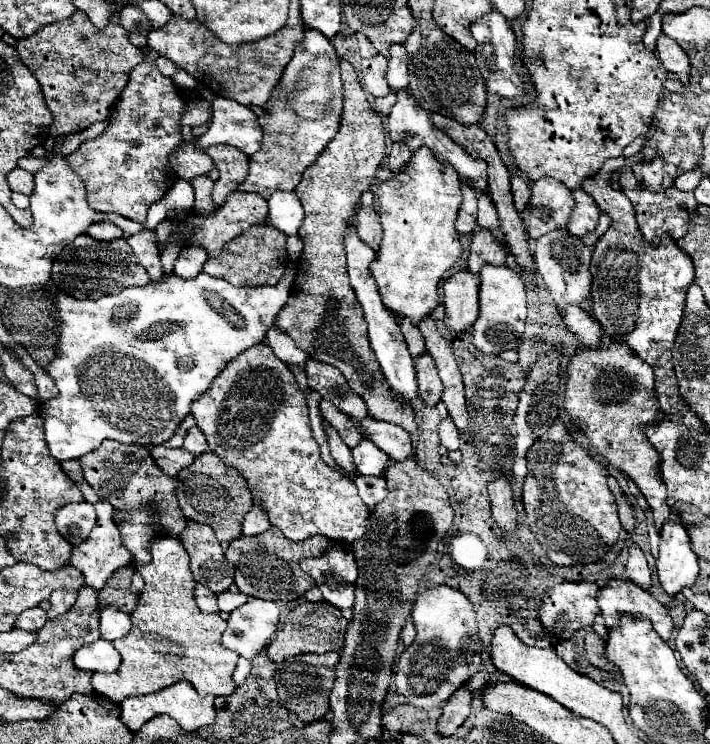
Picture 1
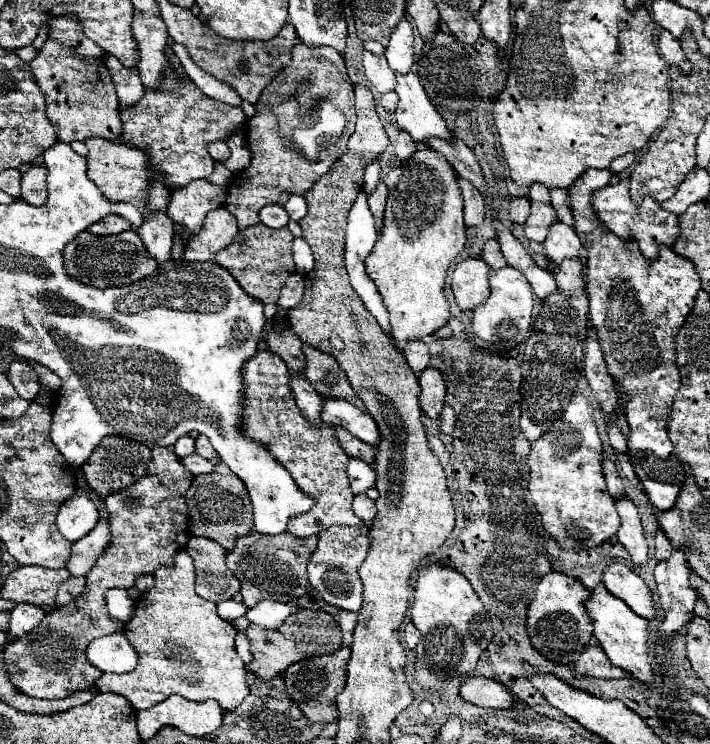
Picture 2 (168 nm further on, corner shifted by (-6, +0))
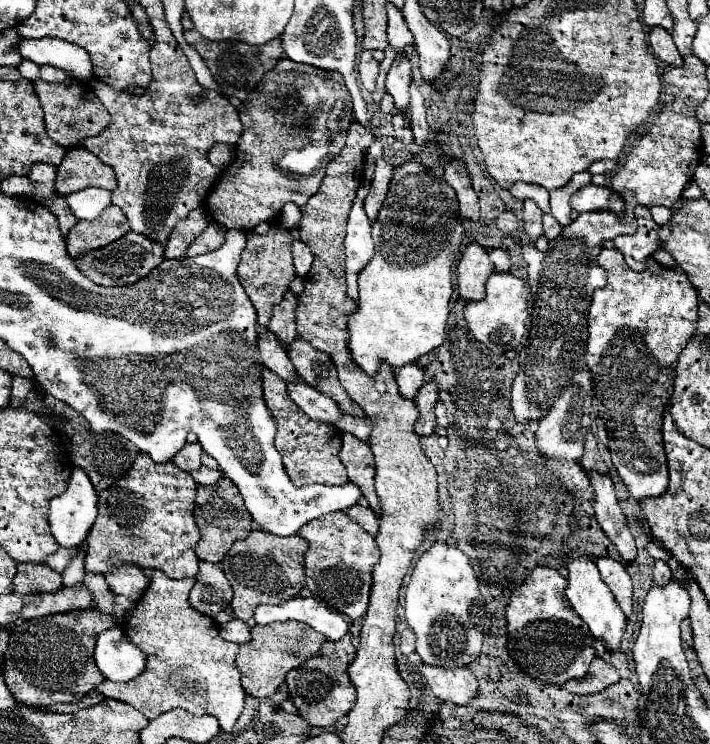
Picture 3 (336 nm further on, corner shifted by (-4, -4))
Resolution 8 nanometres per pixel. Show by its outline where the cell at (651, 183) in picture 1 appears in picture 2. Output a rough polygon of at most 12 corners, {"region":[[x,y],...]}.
{"region":[[629,179],[597,189],[591,207],[645,259],[671,247],[677,215],[645,197],[635,205]]}

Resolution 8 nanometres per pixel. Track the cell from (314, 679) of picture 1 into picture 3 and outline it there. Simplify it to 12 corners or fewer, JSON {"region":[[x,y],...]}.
{"region":[[327,641],[287,675],[289,697],[309,725],[351,711],[347,665],[355,645]]}

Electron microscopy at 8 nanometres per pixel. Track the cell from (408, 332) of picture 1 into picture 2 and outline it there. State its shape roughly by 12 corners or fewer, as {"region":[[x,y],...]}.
{"region":[[409,341],[399,345],[415,373],[431,365],[427,343]]}

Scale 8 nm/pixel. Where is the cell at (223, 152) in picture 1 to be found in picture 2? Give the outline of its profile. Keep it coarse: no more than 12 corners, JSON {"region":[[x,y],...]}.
{"region":[[213,141],[207,149],[215,161],[229,157],[225,141]]}

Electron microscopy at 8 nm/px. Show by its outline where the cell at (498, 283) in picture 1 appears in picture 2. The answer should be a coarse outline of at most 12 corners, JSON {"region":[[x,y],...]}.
{"region":[[513,267],[491,269],[473,309],[483,341],[513,349],[531,333],[533,289]]}

